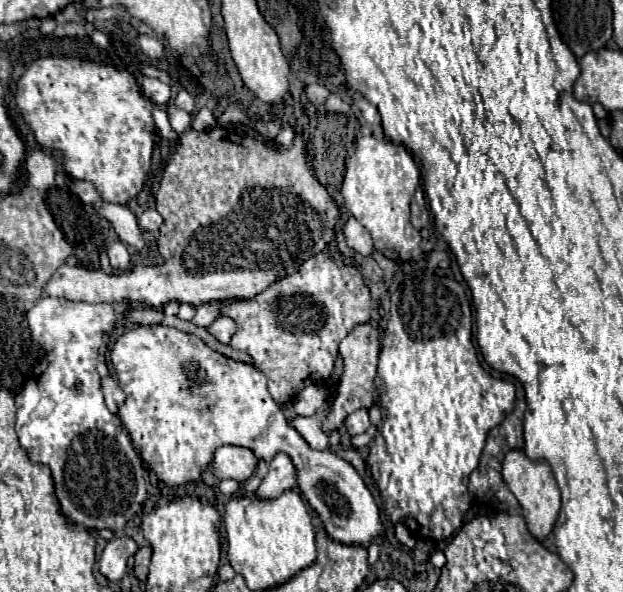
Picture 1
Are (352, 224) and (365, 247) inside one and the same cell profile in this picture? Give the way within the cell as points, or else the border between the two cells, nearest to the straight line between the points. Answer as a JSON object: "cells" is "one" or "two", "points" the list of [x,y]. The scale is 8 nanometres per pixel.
{"cells":"one","points":[[356,236]]}

